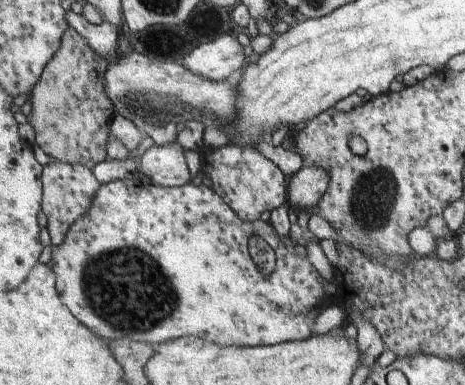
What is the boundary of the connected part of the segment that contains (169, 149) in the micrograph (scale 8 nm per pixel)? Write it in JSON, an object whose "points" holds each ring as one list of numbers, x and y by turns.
{"points":[[176,142,152,145,140,159,140,171,164,187,182,187,192,181,184,150]]}

